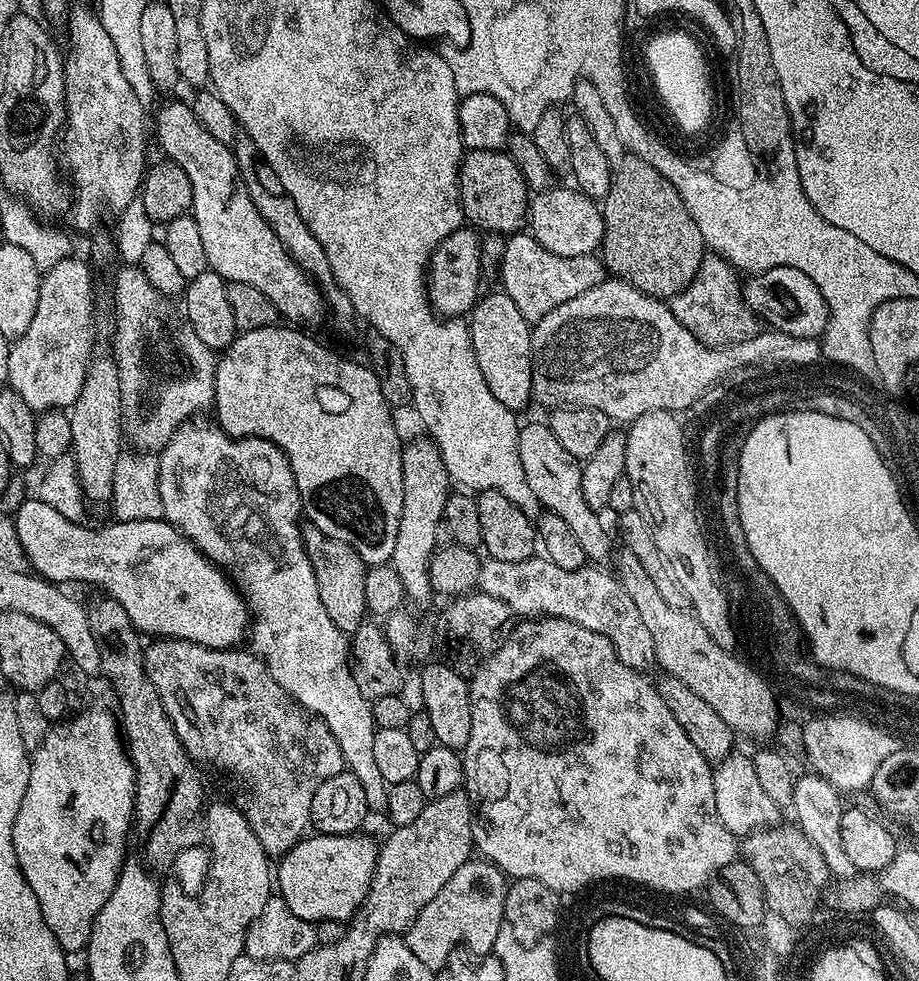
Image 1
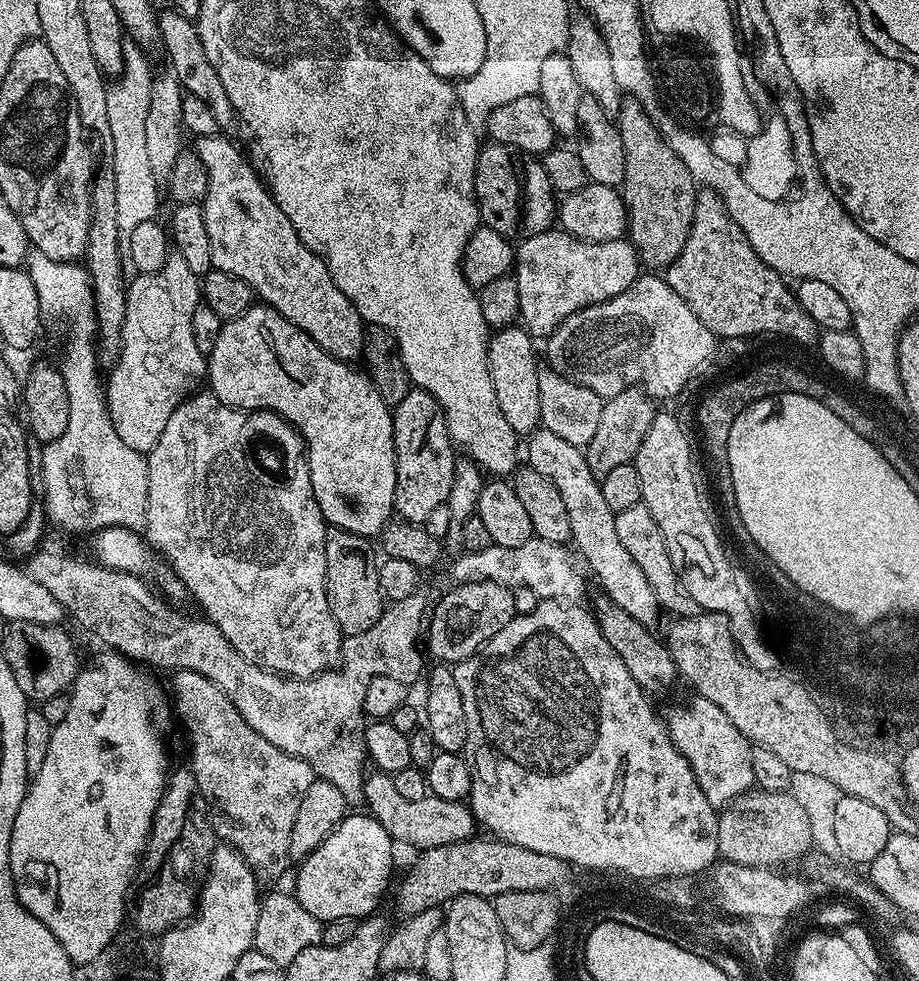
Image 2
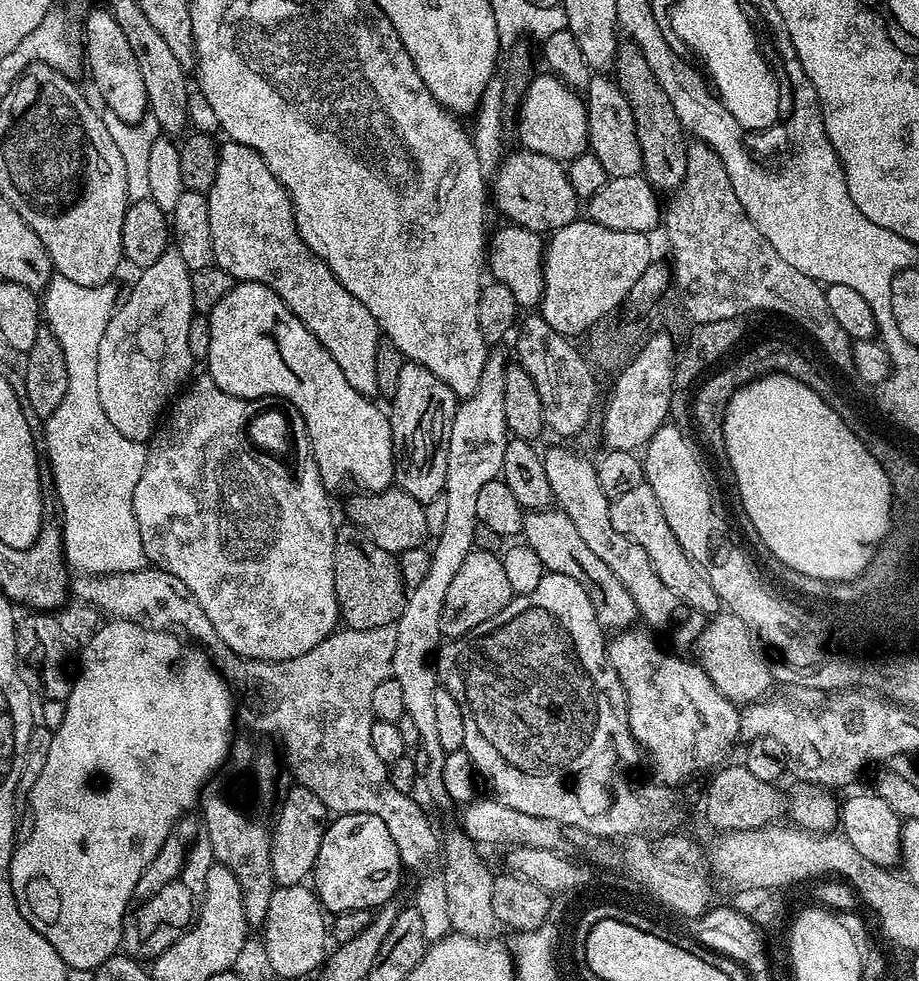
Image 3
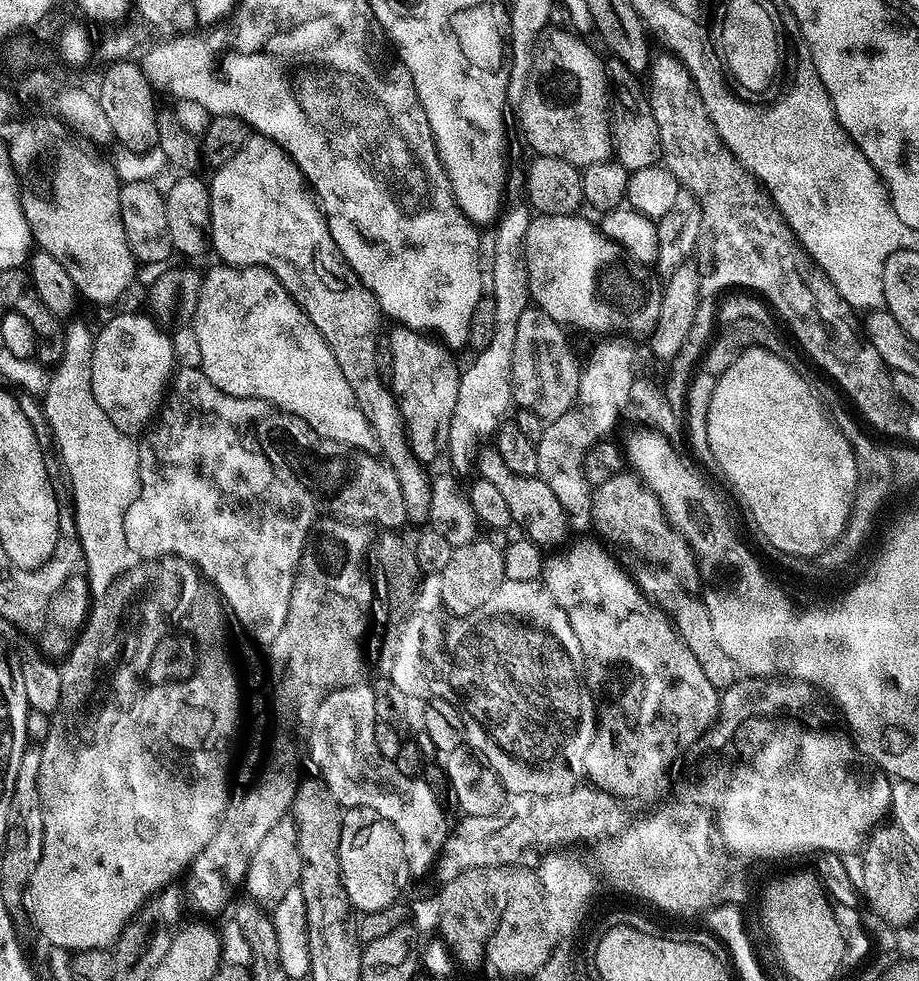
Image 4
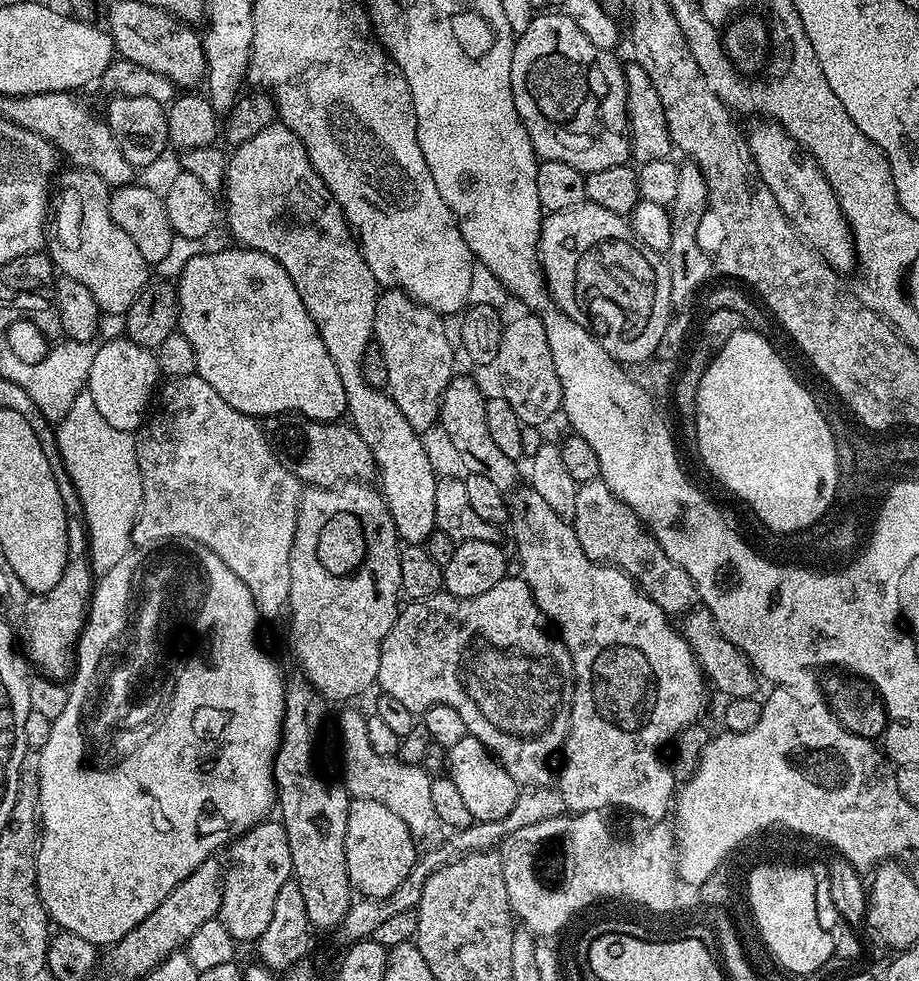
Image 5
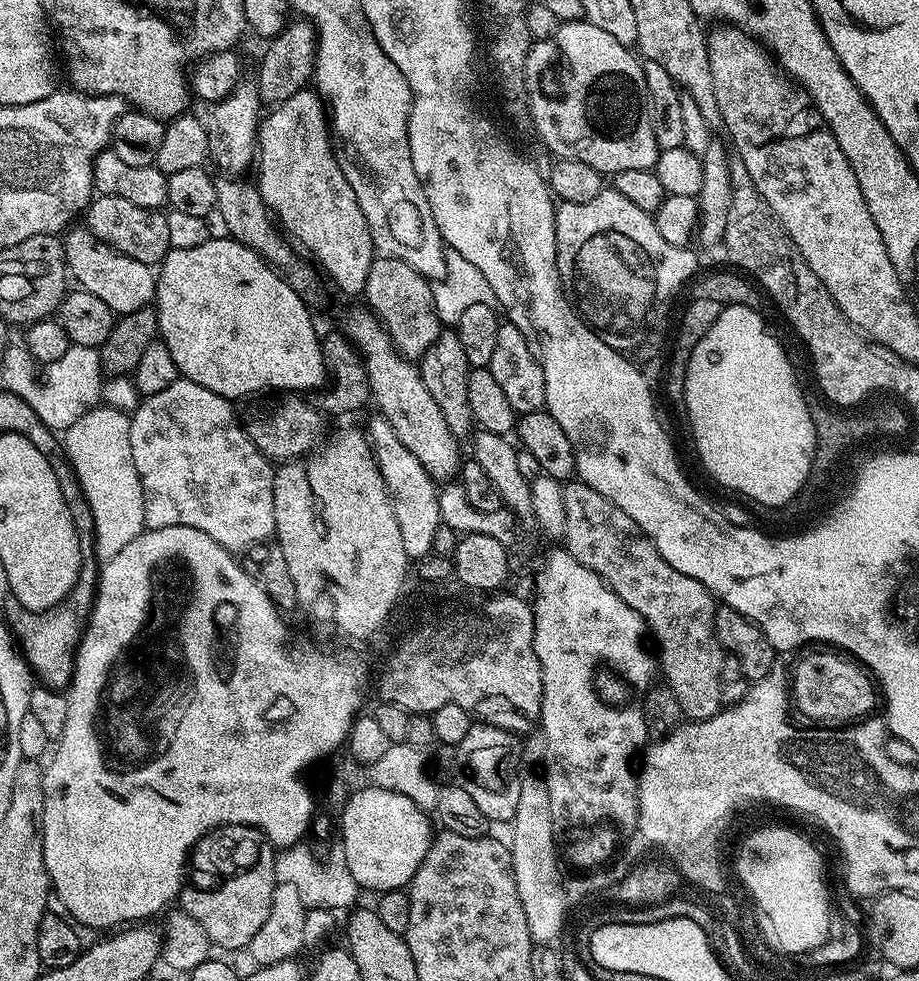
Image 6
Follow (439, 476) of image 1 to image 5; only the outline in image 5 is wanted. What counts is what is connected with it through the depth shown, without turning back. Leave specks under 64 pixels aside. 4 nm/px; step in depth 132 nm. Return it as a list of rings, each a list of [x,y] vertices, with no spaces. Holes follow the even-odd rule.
[[[384,288],[383,291],[381,291],[379,295],[377,295],[376,297],[376,305],[374,306],[374,330],[372,331],[372,335],[374,337],[375,347],[380,348],[382,350],[382,358],[386,358],[386,378],[388,379],[388,386],[387,386],[386,391],[388,395],[391,396],[392,401],[394,401],[394,403],[398,406],[398,410],[402,410],[402,414],[404,415],[404,417],[406,417],[406,422],[410,422],[410,426],[414,426],[414,430],[421,434],[427,433],[426,432],[427,428],[430,427],[431,424],[433,427],[433,425],[435,425],[437,421],[439,421],[440,419],[440,399],[442,398],[442,394],[446,390],[446,386],[452,381],[452,378],[454,375],[454,369],[452,369],[452,367],[454,367],[456,364],[456,356],[454,353],[452,353],[452,342],[454,346],[454,340],[453,340],[453,337],[452,337],[452,340],[450,337],[448,337],[448,328],[444,324],[447,324],[445,317],[441,316],[440,313],[434,311],[433,308],[427,308],[425,304],[420,304],[414,298],[410,298],[400,288]]]

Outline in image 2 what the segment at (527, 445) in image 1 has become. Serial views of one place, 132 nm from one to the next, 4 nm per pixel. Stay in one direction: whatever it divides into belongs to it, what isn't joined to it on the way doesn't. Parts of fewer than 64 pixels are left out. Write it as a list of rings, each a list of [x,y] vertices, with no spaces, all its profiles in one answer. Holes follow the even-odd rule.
[[[540,426],[527,437],[527,463],[538,474],[550,478],[554,486],[558,486],[558,494],[562,494],[562,502],[566,502],[566,510],[570,510],[571,543],[576,544],[575,551],[582,557],[587,571],[596,575],[598,583],[604,587],[603,595],[617,604],[630,618],[649,626],[662,616],[662,609],[650,582],[646,582],[646,574],[642,574],[638,562],[630,558],[630,553],[622,542],[618,542],[618,534],[614,530],[616,513],[606,506],[606,498],[602,498],[600,481],[587,465],[587,458],[581,449],[575,448],[566,438],[558,438],[549,428]]]

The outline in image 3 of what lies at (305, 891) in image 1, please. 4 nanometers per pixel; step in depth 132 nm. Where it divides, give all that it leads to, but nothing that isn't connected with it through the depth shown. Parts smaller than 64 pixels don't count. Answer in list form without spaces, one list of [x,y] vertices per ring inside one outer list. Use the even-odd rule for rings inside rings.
[[[346,812],[337,815],[329,823],[322,838],[322,846],[318,850],[316,867],[314,869],[314,891],[320,898],[320,903],[329,913],[349,912],[350,910],[377,910],[389,903],[391,897],[400,888],[400,872],[402,865],[398,846],[394,838],[390,838],[390,830],[386,830],[386,822],[374,814],[365,812]]]

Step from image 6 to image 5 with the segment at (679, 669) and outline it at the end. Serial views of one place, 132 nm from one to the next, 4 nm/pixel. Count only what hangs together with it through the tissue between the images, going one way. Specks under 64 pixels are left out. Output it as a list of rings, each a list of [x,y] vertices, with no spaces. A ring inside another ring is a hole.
[[[597,478],[579,485],[570,523],[582,550],[586,550],[586,558],[621,568],[669,617],[683,617],[697,607],[696,587],[690,574],[666,558],[666,550],[604,480]]]

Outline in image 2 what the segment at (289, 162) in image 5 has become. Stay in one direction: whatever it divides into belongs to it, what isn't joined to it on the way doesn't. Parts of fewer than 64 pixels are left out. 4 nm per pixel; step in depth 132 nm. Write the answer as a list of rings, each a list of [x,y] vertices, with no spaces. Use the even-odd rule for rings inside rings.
[[[223,134],[197,136],[194,143],[194,151],[198,158],[202,158],[202,166],[206,166],[208,175],[208,189],[202,207],[206,218],[206,231],[210,233],[213,269],[234,274],[234,278],[242,278],[242,282],[252,287],[253,293],[263,303],[278,310],[278,314],[282,314],[291,324],[301,328],[311,340],[318,342],[318,346],[322,346],[322,350],[326,350],[334,358],[349,362],[359,361],[364,354],[364,321],[360,319],[350,298],[346,298],[346,294],[338,290],[334,278],[328,273],[327,264],[298,238],[290,218],[282,214],[265,181],[256,177],[251,162],[232,145],[233,141]]]

